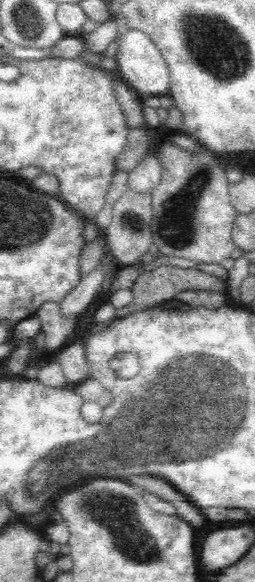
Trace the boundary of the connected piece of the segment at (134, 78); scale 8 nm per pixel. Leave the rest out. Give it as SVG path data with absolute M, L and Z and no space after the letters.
M129 30L117 39L116 64L118 76L141 97L163 96L170 88L170 70L161 51L143 32Z

